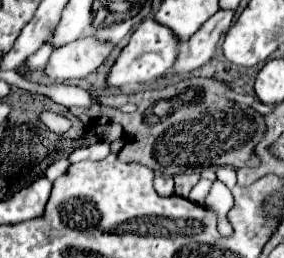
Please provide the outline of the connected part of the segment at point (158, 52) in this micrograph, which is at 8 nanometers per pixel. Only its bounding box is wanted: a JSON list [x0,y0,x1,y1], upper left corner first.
[105,17,179,87]

